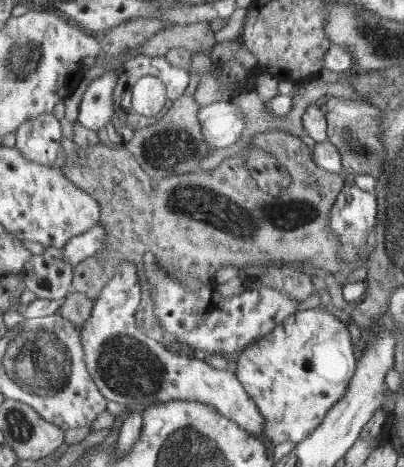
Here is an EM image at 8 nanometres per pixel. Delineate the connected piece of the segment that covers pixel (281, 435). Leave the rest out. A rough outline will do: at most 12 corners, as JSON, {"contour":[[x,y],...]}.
{"contour":[[322,307],[235,356],[277,445],[310,437],[357,352]]}

